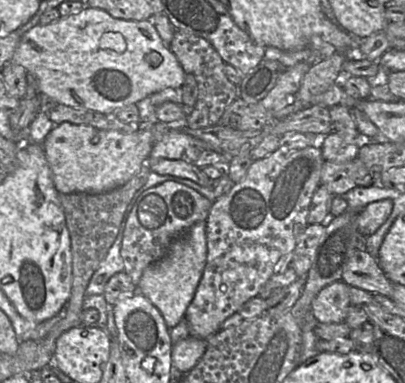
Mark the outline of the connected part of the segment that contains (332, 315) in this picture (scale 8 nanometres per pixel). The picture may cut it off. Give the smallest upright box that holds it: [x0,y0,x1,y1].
[312,281,351,323]

